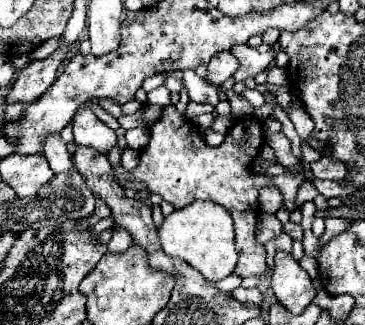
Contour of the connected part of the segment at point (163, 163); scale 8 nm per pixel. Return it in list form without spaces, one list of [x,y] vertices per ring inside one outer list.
[[[165,106],[161,118],[151,126],[151,140],[139,154],[139,164],[135,170],[127,172],[123,166],[113,168],[115,180],[123,186],[125,182],[143,182],[147,186],[149,194],[159,194],[165,202],[173,204],[175,208],[183,208],[189,204],[189,200],[209,200],[217,202],[223,208],[229,210],[235,226],[235,246],[239,252],[239,262],[233,270],[235,276],[247,278],[247,276],[263,276],[267,270],[265,264],[265,248],[257,244],[255,231],[257,224],[257,202],[259,188],[269,184],[275,184],[283,196],[283,204],[287,210],[295,210],[295,198],[299,186],[304,182],[304,175],[284,173],[279,176],[257,175],[251,172],[253,156],[263,146],[263,126],[253,120],[239,120],[229,134],[225,136],[225,142],[217,148],[207,146],[197,130],[191,130],[189,120],[181,120],[181,114],[175,110],[175,106]]]

